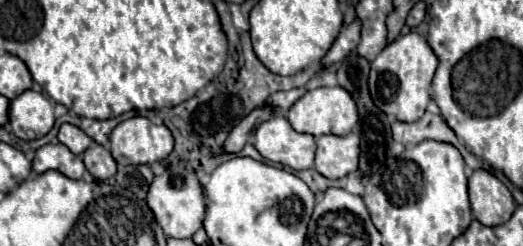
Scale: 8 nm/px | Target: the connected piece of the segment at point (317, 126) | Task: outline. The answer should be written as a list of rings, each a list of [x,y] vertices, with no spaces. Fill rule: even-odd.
[[[340,85],[336,87],[316,87],[306,91],[288,111],[286,111],[286,119],[290,121],[290,125],[300,131],[300,133],[310,133],[314,137],[320,135],[348,135],[352,131],[352,127],[358,121],[358,113],[356,113],[356,103],[354,99],[348,95],[348,91],[344,91]]]

